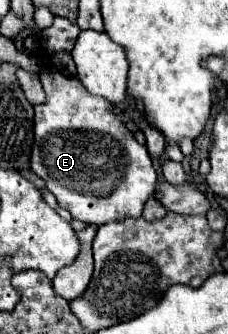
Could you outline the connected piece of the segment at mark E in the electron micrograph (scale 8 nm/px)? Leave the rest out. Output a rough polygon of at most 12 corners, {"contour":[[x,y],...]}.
{"contour":[[41,51],[31,171],[73,219],[141,217],[157,173]]}

